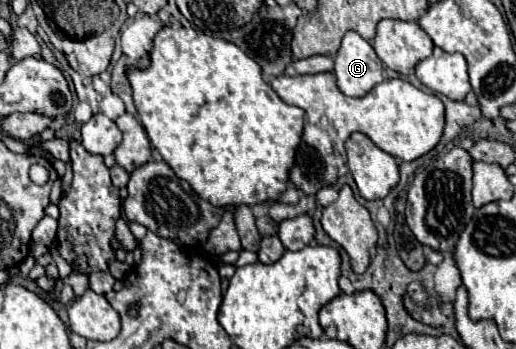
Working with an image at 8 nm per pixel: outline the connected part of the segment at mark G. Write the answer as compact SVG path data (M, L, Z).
M356 31L342 37L342 45L334 59L334 75L338 87L348 97L364 97L374 85L384 81L384 65L372 45Z

